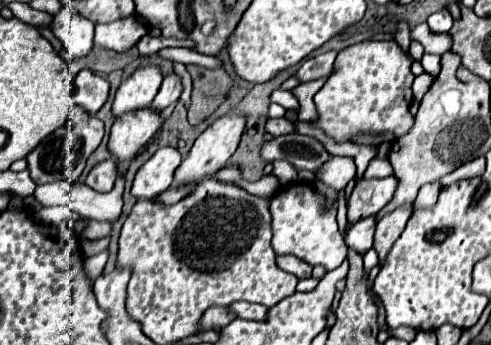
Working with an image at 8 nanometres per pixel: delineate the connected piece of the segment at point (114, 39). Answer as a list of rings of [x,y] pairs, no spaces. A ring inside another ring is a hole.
[[[129,16],[123,20],[115,20],[111,24],[95,26],[95,46],[103,46],[115,52],[125,52],[133,48],[141,36],[149,32],[149,24],[145,18]]]

